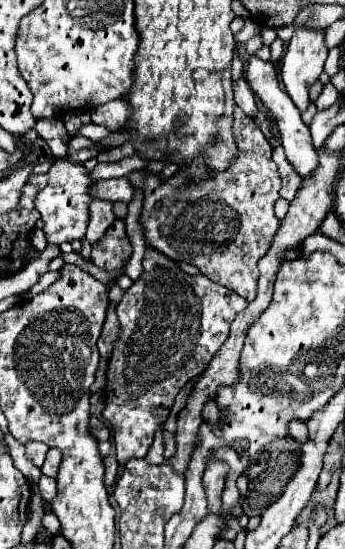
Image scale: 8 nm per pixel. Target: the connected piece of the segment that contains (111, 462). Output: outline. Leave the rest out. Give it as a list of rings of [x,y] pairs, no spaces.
[[[113,452],[109,456],[105,456],[103,462],[105,462],[105,486],[111,488],[115,484],[115,480],[117,480],[117,466],[119,464],[117,464],[117,458],[115,458]]]

